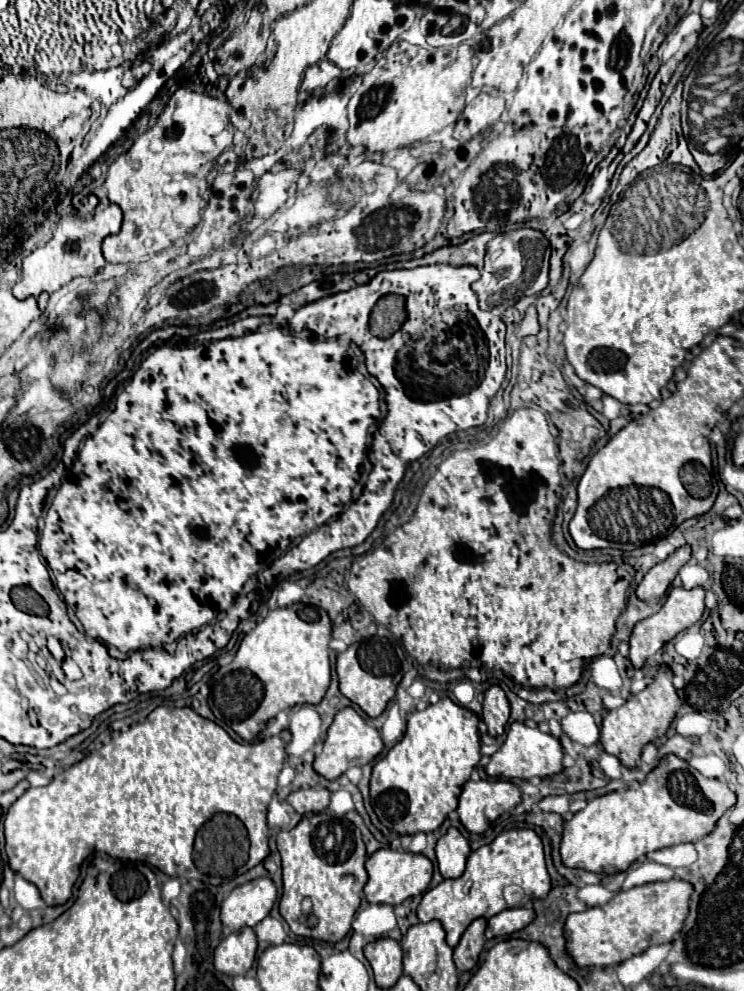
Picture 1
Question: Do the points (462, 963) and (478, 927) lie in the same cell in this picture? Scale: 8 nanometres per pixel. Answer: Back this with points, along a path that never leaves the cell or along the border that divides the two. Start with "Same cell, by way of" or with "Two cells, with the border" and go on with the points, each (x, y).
Same cell, by way of (464, 943)

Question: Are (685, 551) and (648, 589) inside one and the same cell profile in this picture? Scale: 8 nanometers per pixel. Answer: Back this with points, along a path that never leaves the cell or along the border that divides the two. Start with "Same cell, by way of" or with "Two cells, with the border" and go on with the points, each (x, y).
Same cell, by way of (664, 573)

